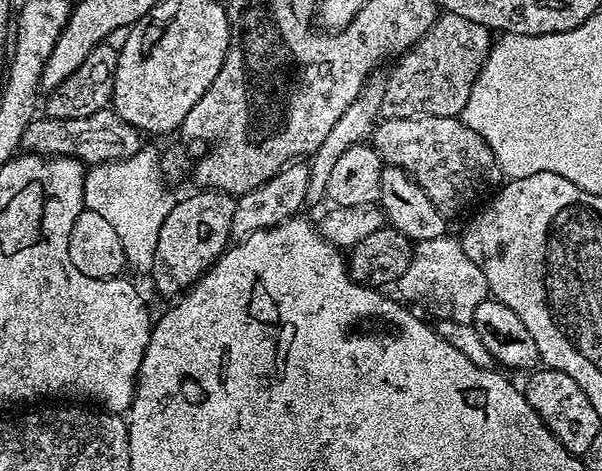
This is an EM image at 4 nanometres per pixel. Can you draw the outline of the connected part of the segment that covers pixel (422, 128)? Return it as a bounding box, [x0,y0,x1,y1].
[373,113,501,215]

